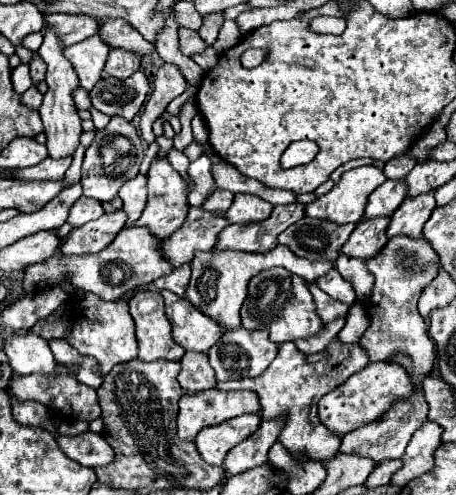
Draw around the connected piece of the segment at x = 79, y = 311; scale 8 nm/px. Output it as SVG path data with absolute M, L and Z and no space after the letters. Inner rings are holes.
M76 293L76 317L74 317L74 329L66 337L66 341L80 353L90 355L98 361L102 375L108 375L108 371L118 365L126 363L134 357L138 357L138 341L134 339L134 319L128 311L128 303L124 299L118 301L104 301L96 297L94 293Z

